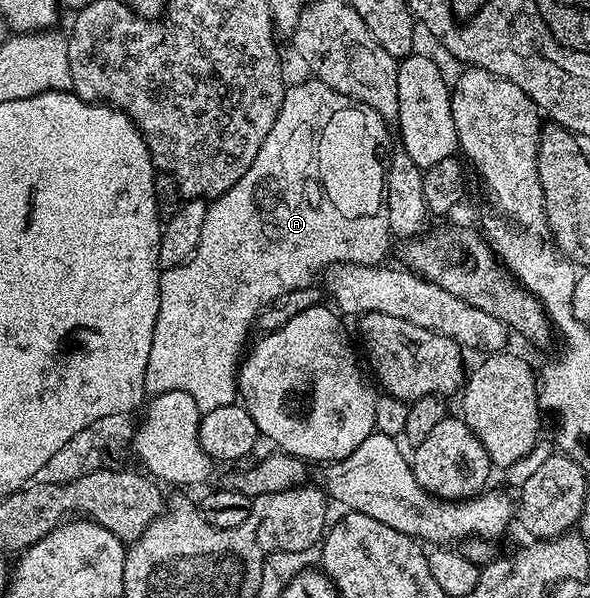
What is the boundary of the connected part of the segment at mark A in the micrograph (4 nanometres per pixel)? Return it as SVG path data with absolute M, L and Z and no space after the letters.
M307 77L307 82L291 85L284 96L284 104L276 116L276 124L272 124L272 132L264 136L264 144L260 144L260 152L256 152L256 160L252 160L252 168L228 188L220 197L207 205L204 216L204 228L200 228L200 240L186 261L178 266L163 269L158 276L160 284L160 308L156 316L156 328L152 332L152 352L148 352L148 368L146 369L146 393L153 396L164 392L188 392L192 400L196 400L199 411L212 408L224 408L235 405L239 401L238 367L240 355L243 353L242 341L246 332L255 323L258 315L266 306L293 290L311 285L314 277L321 275L328 266L339 266L342 262L360 264L361 266L377 266L387 261L386 253L390 250L392 235L388 224L388 208L381 202L381 182L383 177L383 158L392 146L387 119L376 112L376 108L368 108L368 104L352 100L317 78Z

